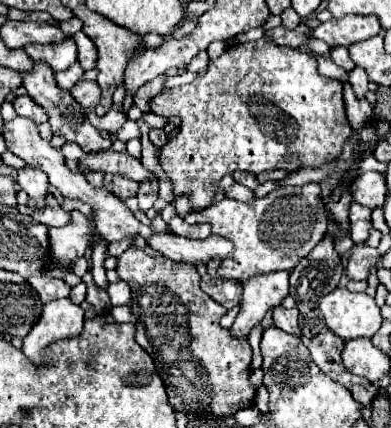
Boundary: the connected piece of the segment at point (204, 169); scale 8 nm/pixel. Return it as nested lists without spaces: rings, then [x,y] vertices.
[[[259,39],[259,41],[251,41],[251,43],[239,43],[239,45],[231,45],[225,49],[225,53],[215,59],[209,61],[209,67],[205,71],[205,75],[197,75],[193,83],[183,85],[183,87],[173,87],[165,93],[159,93],[153,101],[151,101],[151,111],[162,116],[177,116],[181,119],[179,123],[179,135],[175,139],[171,139],[167,145],[161,147],[161,167],[167,173],[167,177],[171,179],[173,187],[175,187],[175,197],[187,195],[191,199],[191,205],[195,209],[205,209],[207,205],[211,205],[213,199],[209,199],[209,183],[219,183],[221,177],[233,173],[235,169],[241,171],[249,171],[253,175],[259,175],[261,171],[271,171],[271,169],[283,169],[283,171],[297,171],[303,167],[321,167],[327,161],[333,161],[341,155],[341,149],[345,145],[345,141],[351,137],[353,129],[347,121],[345,115],[345,103],[343,103],[343,85],[337,79],[329,79],[317,73],[317,61],[315,57],[311,57],[311,53],[307,51],[299,51],[299,49],[289,49],[289,47],[279,47],[275,43],[271,43],[269,39]]]

